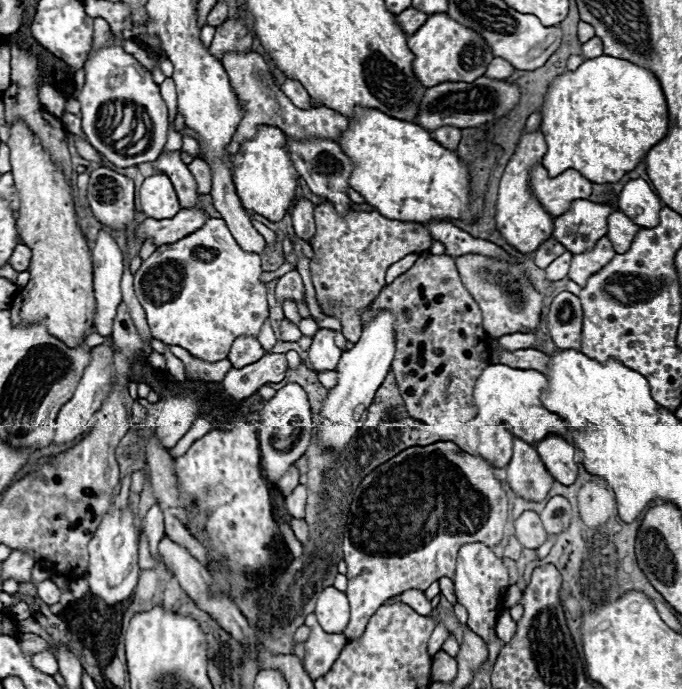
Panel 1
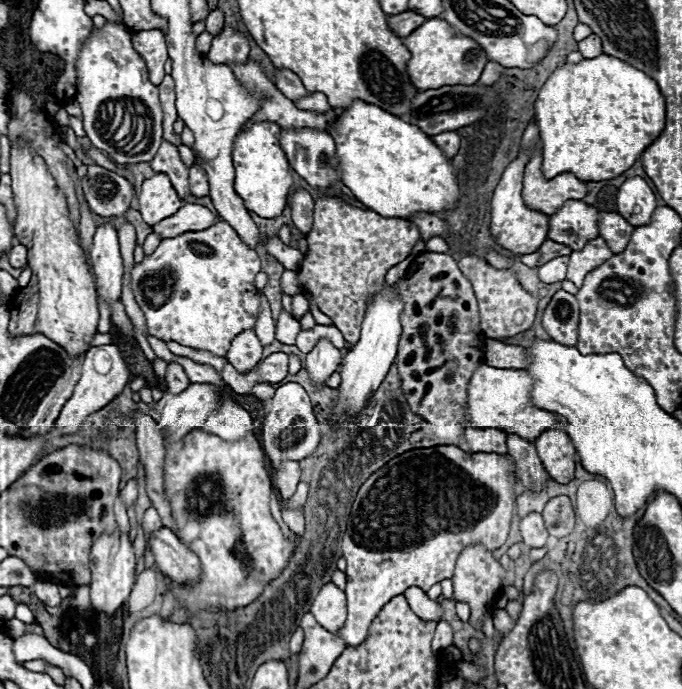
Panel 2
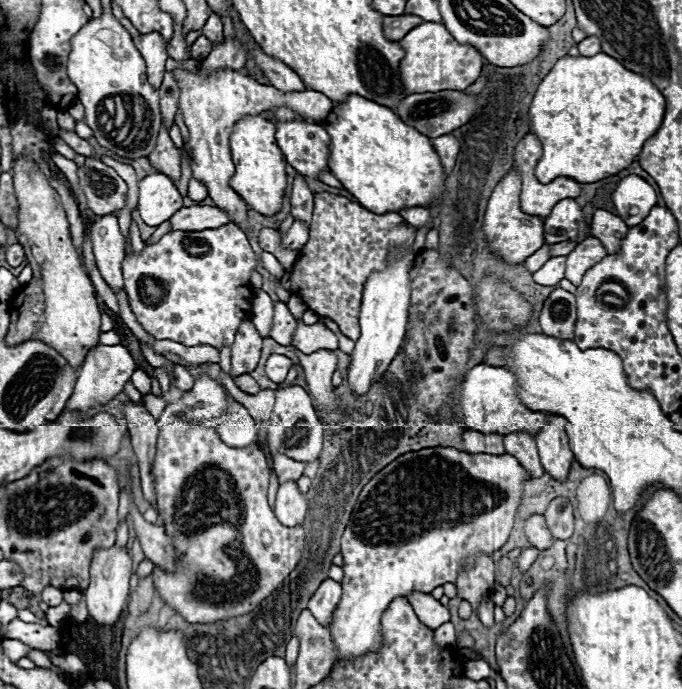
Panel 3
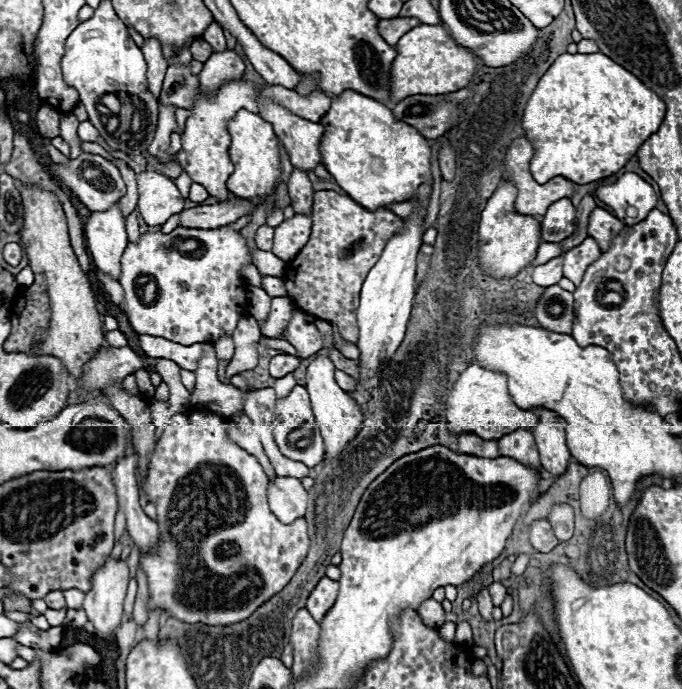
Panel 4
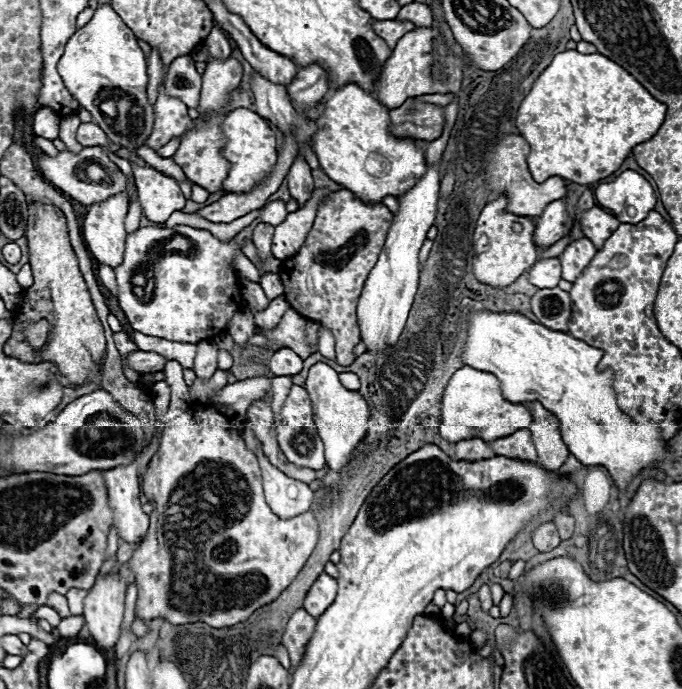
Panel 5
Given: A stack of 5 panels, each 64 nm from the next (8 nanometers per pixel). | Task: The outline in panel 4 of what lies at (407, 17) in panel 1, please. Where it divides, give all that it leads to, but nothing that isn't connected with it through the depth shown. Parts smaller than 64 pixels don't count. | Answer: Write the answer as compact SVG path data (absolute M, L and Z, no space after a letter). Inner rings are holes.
M390 18L378 22L378 32L390 46L394 46L408 30L412 30L418 24L420 22L416 22L416 18Z

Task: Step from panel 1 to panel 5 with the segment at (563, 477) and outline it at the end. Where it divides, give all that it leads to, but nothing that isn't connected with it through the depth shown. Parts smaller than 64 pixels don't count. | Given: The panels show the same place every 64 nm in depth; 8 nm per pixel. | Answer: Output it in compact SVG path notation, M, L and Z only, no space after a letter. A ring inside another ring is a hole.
M538 400L526 402L526 408L532 414L532 424L528 426L528 430L538 452L538 464L548 468L550 472L558 472L558 468L564 466L570 454L566 444L562 442L560 424Z

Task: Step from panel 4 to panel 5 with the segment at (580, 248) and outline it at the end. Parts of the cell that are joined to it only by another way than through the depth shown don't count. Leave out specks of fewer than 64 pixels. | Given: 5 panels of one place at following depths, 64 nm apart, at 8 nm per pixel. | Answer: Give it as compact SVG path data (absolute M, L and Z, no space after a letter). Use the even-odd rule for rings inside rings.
M580 238L568 244L558 256L562 262L562 278L574 282L582 274L584 266L588 266L588 262L592 260L592 254L596 254L596 248L588 238Z

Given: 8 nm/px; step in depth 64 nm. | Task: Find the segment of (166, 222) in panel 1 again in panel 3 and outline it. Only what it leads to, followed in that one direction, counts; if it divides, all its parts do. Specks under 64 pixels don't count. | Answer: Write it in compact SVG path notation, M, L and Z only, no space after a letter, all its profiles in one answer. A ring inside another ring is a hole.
M218 206L180 208L172 218L172 230L210 230L232 222L230 214Z

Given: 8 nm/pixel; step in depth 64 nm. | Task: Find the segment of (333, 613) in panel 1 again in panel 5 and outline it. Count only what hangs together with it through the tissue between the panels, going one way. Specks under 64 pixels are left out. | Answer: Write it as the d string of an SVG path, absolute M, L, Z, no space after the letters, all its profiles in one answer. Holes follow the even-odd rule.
M322 572L316 578L316 582L310 586L310 590L308 590L306 598L304 598L304 610L308 614L312 614L314 618L318 618L334 602L336 590L338 590L336 580Z

